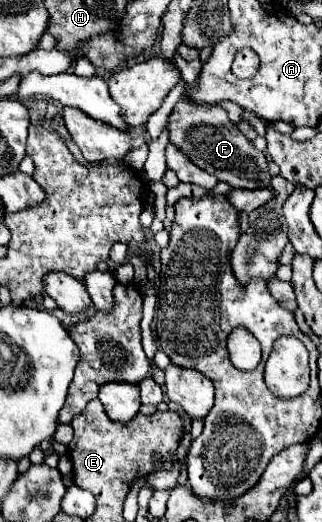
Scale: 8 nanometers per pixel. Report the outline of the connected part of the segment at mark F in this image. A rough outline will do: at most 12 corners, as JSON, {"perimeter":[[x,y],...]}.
{"perimeter":[[179,99],[167,129],[197,167],[269,187],[265,155],[223,107]]}

